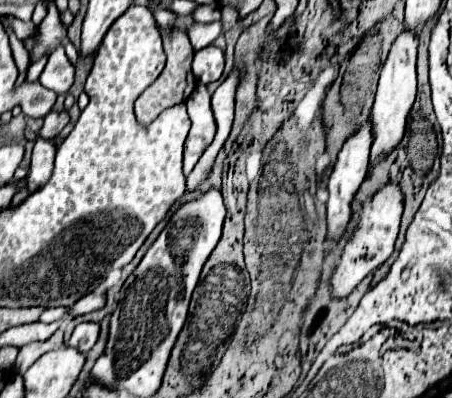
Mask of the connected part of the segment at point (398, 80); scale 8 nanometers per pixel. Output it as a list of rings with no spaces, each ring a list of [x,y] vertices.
[[[402,32],[396,42],[392,44],[392,50],[388,54],[388,60],[382,68],[376,102],[372,108],[372,150],[370,150],[370,166],[384,160],[404,138],[408,116],[412,110],[416,98],[416,36]]]

